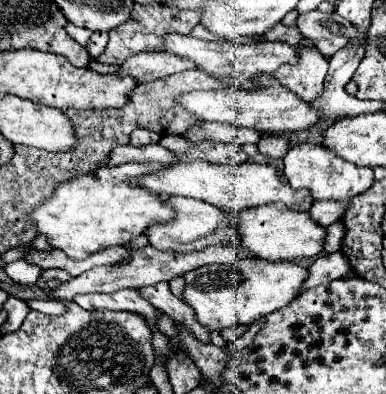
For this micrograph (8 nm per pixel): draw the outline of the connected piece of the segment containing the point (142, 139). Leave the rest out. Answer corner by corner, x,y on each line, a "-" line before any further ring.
136,129
136,131
132,131
132,135
130,135
130,145
134,145
134,147
142,147
142,145
148,145
148,143
158,143
160,139
162,139
162,135
154,133
154,131

